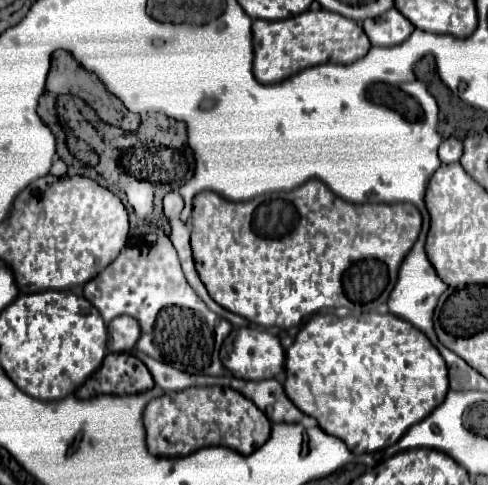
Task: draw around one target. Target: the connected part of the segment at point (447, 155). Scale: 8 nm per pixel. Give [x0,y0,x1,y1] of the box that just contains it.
[438,136,462,164]

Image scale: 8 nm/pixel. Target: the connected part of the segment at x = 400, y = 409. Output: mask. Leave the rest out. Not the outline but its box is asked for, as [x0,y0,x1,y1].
[284,312,448,454]

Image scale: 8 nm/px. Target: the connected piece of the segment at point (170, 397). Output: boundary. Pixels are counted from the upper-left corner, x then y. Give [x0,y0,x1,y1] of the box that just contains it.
[144,386,272,458]

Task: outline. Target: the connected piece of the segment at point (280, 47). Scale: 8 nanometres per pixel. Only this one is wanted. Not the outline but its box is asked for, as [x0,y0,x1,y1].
[252,10,372,84]

